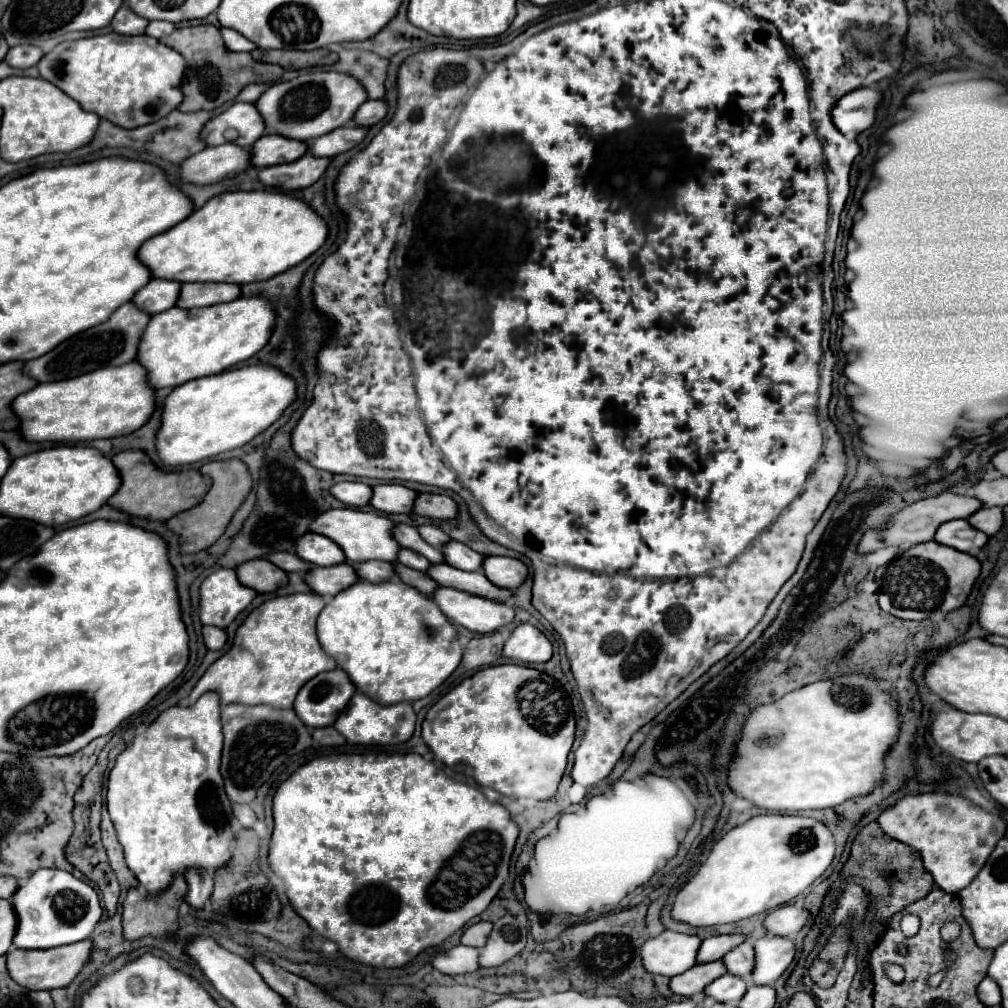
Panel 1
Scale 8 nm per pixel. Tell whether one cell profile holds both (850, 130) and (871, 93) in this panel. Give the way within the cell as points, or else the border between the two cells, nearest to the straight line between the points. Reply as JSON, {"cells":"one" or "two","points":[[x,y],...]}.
{"cells":"one","points":[[862,119]]}

